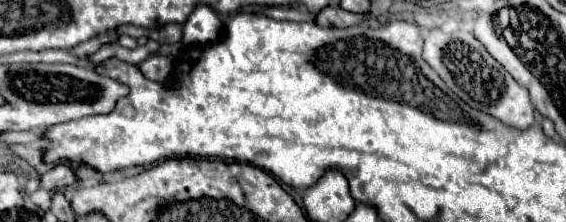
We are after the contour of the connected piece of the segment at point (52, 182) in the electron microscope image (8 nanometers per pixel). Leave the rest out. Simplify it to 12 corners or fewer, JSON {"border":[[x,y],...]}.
{"border":[[64,163],[40,179],[46,191],[64,191],[76,183],[74,171]]}

